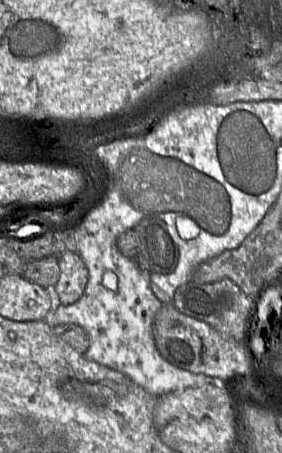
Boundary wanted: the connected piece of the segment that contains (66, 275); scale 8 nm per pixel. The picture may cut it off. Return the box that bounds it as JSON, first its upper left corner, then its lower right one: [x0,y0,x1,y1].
[54,251,88,305]

